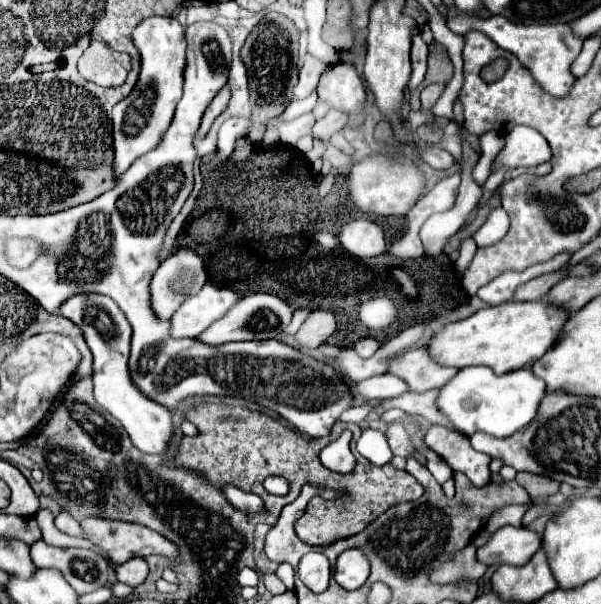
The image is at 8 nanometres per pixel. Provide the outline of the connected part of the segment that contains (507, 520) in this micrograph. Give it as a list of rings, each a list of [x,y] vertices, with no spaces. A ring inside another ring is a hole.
[[[502,506],[496,510],[496,514],[492,514],[492,518],[488,518],[488,522],[484,524],[484,530],[494,532],[494,530],[502,528],[504,524],[522,526],[522,516],[526,510],[528,510],[528,506]]]

